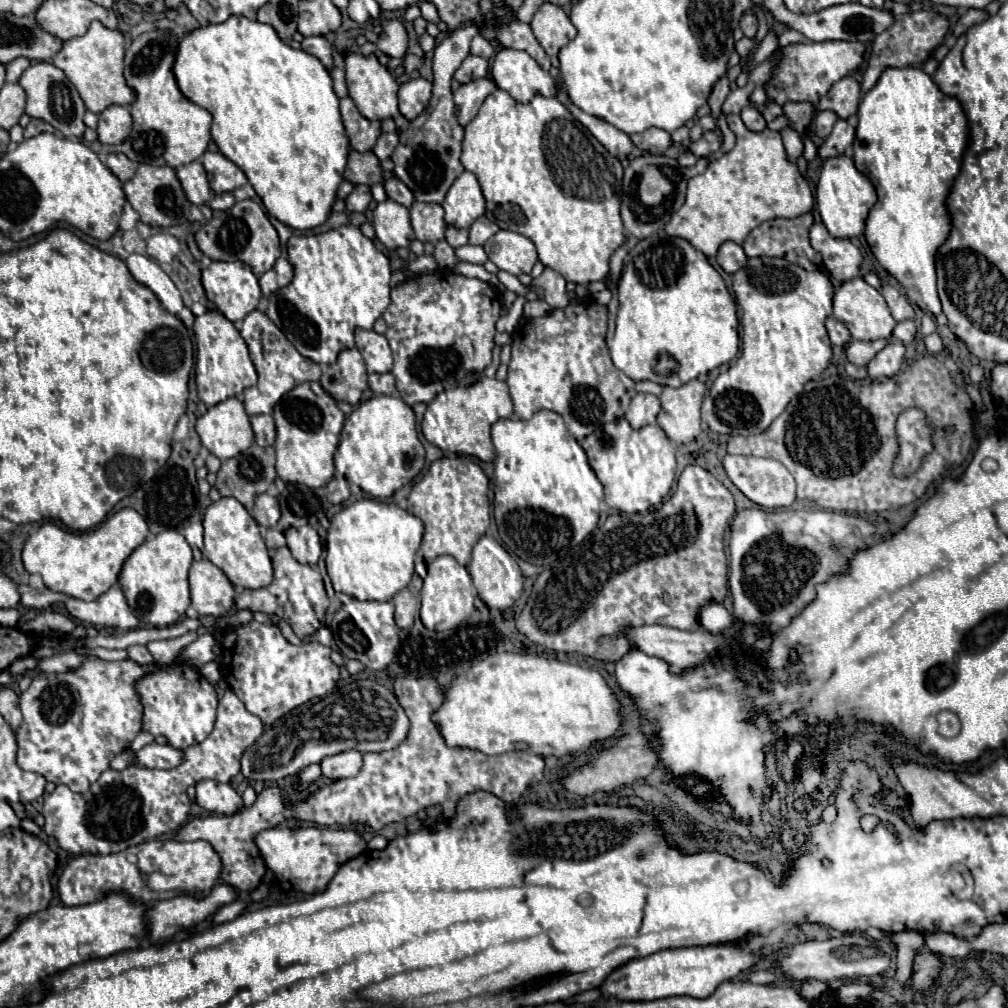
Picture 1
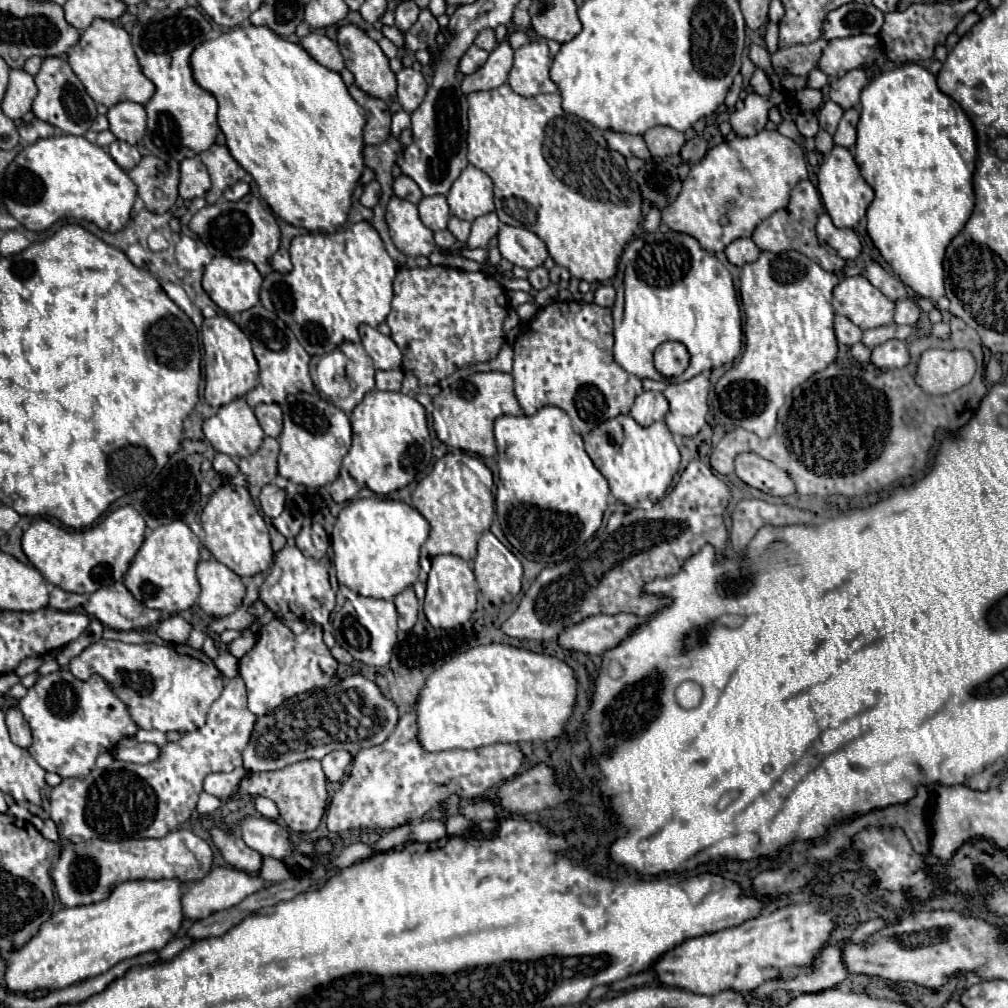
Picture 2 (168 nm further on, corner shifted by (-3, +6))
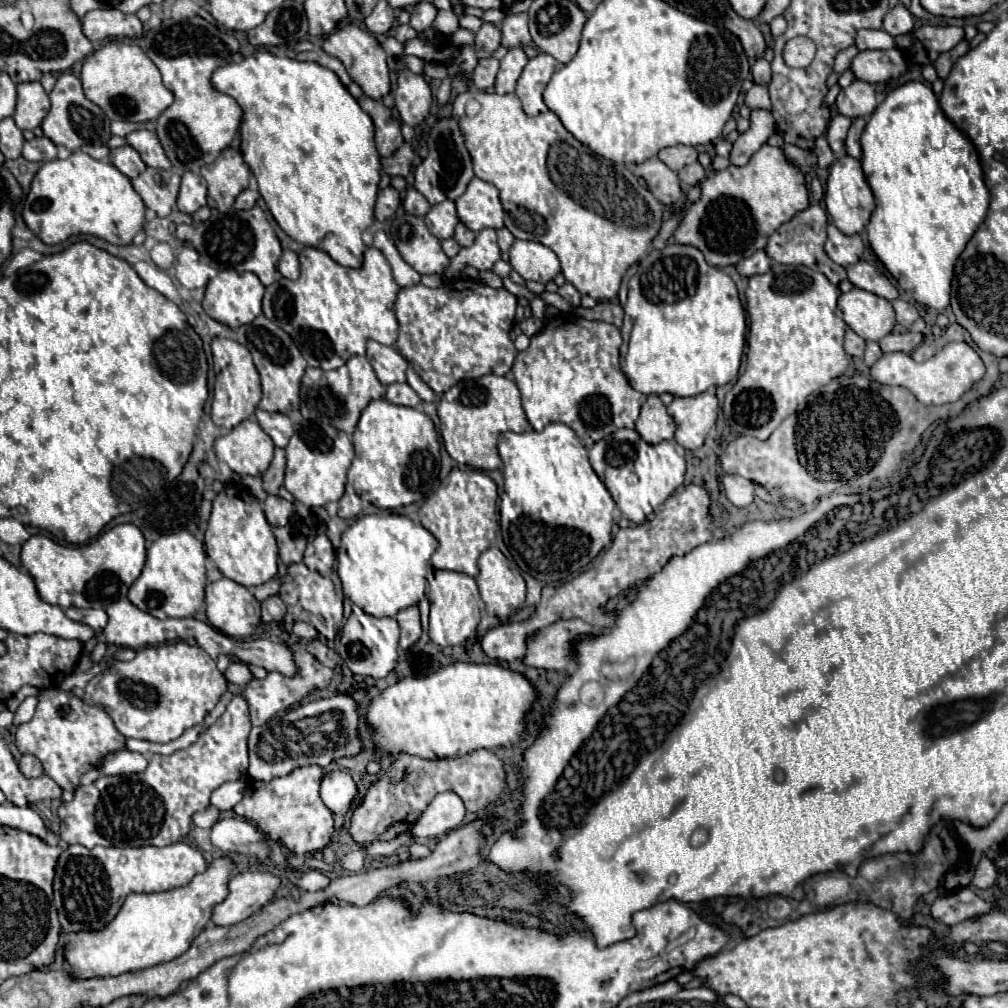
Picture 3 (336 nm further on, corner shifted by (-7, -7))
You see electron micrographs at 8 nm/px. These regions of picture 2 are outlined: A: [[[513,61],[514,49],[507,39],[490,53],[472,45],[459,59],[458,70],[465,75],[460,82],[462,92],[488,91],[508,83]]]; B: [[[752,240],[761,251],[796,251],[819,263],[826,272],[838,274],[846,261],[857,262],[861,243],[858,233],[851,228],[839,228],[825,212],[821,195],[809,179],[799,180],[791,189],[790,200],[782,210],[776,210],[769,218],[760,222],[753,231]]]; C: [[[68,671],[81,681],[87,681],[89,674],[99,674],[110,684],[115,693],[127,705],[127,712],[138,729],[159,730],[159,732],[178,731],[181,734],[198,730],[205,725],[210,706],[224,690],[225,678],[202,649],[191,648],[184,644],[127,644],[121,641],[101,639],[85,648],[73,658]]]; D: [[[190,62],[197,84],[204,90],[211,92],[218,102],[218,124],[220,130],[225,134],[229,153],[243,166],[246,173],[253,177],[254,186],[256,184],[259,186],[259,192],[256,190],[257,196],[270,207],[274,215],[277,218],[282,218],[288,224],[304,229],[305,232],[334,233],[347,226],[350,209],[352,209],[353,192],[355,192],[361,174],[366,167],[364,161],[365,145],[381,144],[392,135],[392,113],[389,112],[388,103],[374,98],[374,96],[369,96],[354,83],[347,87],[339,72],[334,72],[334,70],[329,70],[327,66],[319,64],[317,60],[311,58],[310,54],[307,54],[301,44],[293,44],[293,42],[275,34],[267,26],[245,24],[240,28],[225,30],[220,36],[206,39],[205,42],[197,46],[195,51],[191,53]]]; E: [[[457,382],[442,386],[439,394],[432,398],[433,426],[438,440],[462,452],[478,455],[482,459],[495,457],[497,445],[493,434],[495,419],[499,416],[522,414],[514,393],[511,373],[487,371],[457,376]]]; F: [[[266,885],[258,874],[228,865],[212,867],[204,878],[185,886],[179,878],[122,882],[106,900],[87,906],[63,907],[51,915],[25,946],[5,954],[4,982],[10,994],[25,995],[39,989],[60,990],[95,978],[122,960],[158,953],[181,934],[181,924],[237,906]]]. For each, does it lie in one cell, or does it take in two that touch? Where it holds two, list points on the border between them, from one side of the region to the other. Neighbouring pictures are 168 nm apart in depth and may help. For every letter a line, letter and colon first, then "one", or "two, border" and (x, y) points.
A: two, border (490, 53), (474, 72), (465, 75)
B: two, border (824, 212), (817, 217), (815, 224), (817, 240), (845, 261)
C: one
D: two, border (348, 87), (348, 93), (364, 109), (366, 114), (366, 122), (362, 129), (365, 144)
E: one
F: two, border (184, 886), (180, 901), (182, 914), (187, 921)

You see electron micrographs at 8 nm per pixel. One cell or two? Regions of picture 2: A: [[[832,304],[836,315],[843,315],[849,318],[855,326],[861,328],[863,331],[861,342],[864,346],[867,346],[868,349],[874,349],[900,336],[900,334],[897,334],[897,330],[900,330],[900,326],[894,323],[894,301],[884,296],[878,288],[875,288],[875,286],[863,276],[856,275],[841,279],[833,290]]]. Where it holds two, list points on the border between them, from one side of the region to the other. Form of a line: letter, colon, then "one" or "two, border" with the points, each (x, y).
A: two, border (893, 323), (879, 325), (863, 331)

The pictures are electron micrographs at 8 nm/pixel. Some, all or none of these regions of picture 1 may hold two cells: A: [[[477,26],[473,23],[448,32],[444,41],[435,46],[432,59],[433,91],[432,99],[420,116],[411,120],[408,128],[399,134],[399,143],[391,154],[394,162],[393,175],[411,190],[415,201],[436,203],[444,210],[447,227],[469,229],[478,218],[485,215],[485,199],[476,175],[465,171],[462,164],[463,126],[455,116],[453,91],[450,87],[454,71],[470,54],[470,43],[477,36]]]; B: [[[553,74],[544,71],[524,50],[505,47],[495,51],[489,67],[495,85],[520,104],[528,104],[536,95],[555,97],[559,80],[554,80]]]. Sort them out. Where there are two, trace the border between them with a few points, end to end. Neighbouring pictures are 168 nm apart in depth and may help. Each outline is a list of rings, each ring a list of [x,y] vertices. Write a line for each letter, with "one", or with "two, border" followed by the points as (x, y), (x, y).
A: two, border (465, 171), (447, 189), (441, 205)
B: one

